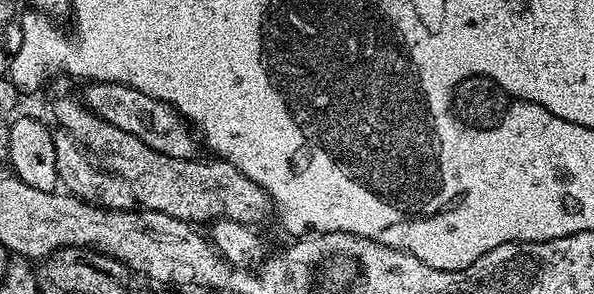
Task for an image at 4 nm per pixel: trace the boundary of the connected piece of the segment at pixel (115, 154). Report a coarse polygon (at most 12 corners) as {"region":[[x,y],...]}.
{"region":[[77,97],[57,125],[141,209],[253,226],[274,212],[231,160],[170,158]]}

